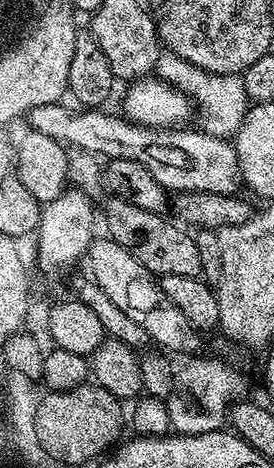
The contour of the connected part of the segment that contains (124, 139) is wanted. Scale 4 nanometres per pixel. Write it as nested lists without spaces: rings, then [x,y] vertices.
[[[62,102],[32,108],[28,115],[29,129],[52,136],[52,140],[61,142],[67,148],[86,150],[106,160],[136,160],[136,164],[144,164],[144,168],[160,180],[167,192],[239,193],[242,175],[238,172],[233,141],[207,134],[202,128],[154,129],[137,125],[118,114],[118,118],[114,114],[105,114],[107,111],[102,108],[74,110],[69,110]]]

